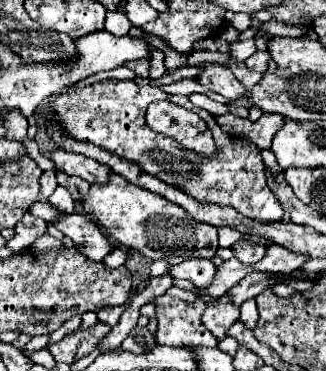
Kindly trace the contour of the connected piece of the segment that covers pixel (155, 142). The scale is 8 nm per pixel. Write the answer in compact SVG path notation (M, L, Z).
M99 81L87 85L83 89L69 89L59 95L53 103L55 119L63 125L63 129L77 141L95 143L119 157L135 161L145 173L159 177L161 181L179 187L193 195L201 203L217 203L229 205L243 213L245 217L257 221L281 221L283 207L277 201L275 193L267 185L265 163L261 159L261 151L249 139L225 135L219 129L215 131L215 141L219 145L219 153L215 159L199 157L177 145L167 135L151 131L145 125L145 109L155 99L169 99L185 109L191 109L191 101L187 97L167 95L165 91L145 85L139 87L135 81Z

